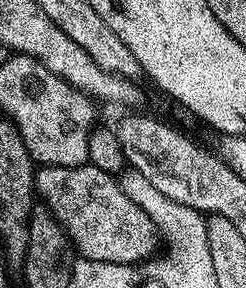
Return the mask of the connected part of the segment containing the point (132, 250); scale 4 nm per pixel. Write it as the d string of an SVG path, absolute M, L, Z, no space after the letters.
M91 163L79 164L76 168L66 168L65 166L53 166L48 164L46 166L39 166L34 169L35 183L33 187L33 192L36 197L39 196L41 199L42 207L46 208L48 212L51 212L55 216L56 222L61 225L70 240L70 246L82 259L85 260L96 260L97 262L109 262L110 264L130 264L132 266L138 265L138 260L141 260L148 255L154 257L156 252L155 240L157 244L157 229L152 223L151 219L145 214L143 210L134 202L132 202L128 196L125 194L122 183L114 175L107 173L105 170L97 169Z

